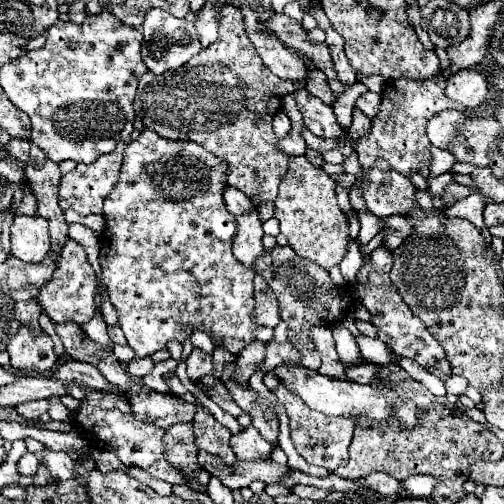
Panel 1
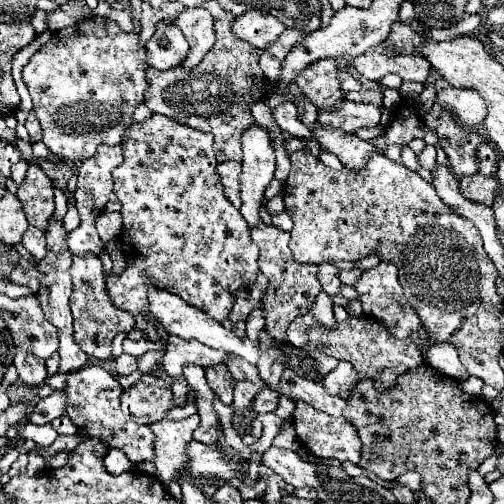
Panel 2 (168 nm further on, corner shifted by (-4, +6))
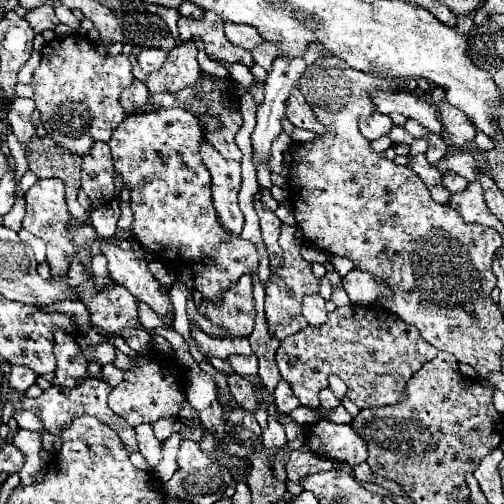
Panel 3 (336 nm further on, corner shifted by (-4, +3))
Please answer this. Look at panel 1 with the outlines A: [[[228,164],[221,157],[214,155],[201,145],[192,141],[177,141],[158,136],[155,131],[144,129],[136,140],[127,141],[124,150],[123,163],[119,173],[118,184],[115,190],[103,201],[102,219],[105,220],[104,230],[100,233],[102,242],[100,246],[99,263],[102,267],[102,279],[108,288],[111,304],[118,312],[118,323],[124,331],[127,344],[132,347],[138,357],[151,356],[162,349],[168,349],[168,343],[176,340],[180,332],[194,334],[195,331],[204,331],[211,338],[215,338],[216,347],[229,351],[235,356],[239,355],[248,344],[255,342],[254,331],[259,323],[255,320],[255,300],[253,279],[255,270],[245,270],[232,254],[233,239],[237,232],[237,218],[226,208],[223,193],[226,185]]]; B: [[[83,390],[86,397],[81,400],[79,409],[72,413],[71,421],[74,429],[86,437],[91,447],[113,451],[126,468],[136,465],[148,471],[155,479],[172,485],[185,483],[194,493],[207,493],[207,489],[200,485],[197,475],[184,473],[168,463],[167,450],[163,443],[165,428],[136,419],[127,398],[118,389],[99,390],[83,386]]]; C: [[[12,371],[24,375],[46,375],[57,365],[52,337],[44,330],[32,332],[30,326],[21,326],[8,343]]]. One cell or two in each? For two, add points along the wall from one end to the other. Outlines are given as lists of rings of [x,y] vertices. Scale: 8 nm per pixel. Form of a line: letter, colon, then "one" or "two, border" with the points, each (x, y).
A: one
B: one
C: one

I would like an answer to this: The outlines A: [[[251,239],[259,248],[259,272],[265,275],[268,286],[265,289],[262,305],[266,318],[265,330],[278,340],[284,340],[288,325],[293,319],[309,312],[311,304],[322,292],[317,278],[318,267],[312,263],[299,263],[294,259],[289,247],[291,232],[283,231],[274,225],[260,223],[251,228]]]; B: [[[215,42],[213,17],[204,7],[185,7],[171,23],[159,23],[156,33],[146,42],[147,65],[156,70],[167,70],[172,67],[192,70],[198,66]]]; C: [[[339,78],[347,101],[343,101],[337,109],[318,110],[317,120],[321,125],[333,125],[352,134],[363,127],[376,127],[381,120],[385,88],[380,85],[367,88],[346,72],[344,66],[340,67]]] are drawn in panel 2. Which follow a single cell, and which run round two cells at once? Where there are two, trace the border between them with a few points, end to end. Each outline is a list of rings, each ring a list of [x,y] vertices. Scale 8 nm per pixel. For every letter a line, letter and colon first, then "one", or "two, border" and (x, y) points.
A: one
B: two, border (173, 22), (183, 34), (188, 44), (187, 54), (179, 63), (180, 65)
C: two, border (347, 100), (375, 104), (380, 108)

